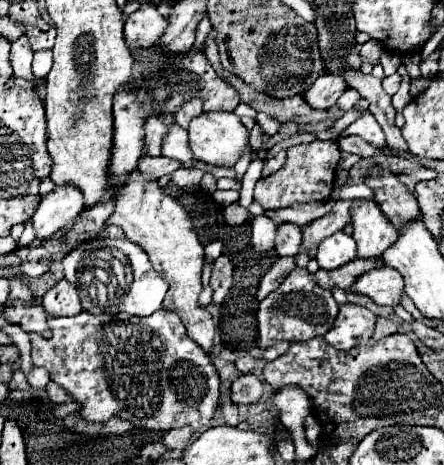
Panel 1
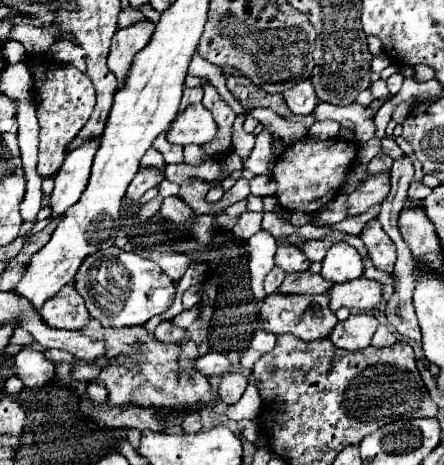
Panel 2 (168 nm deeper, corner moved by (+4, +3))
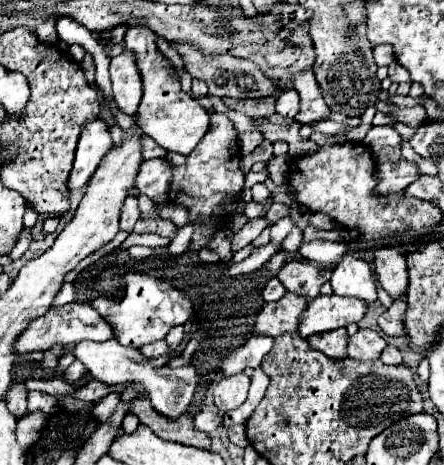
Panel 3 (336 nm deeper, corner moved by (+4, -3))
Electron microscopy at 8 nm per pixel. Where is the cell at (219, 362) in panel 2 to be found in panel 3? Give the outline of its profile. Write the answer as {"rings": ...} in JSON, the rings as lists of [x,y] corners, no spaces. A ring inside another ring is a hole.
{"rings":[[[116,340],[76,344],[74,356],[88,368],[88,372],[96,380],[100,380],[104,384],[120,384],[120,382],[144,384],[148,398],[152,402],[152,408],[166,418],[178,418],[180,414],[184,414],[188,410],[192,396],[194,396],[194,390],[198,386],[198,374],[196,374],[192,364],[182,366],[182,368],[168,368],[168,366],[156,368],[136,348],[126,348],[126,346],[118,344]]]}

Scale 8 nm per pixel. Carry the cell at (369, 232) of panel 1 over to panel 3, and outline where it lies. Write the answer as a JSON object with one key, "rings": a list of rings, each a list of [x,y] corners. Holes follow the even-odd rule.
{"rings":[[[380,248],[374,252],[374,266],[380,286],[392,300],[402,300],[408,290],[406,258],[396,248]]]}

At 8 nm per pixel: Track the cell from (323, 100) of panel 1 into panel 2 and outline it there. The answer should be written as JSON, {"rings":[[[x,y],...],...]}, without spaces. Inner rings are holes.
{"rings":[[[306,80],[306,82],[300,82],[298,86],[294,86],[292,90],[286,90],[284,92],[284,100],[288,104],[288,108],[294,112],[294,114],[310,114],[320,98],[316,96],[314,92],[314,86],[312,86],[312,80]]]}

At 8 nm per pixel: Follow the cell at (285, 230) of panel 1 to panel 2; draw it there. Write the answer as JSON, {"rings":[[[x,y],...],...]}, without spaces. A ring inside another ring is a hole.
{"rings":[[[280,244],[276,250],[276,266],[284,272],[302,272],[310,268],[310,260],[294,244]]]}

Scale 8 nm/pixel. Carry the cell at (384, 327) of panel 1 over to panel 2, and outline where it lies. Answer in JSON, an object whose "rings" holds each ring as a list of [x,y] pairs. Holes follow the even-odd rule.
{"rings":[[[378,326],[376,334],[374,334],[374,338],[372,338],[372,346],[376,346],[376,348],[384,348],[384,346],[394,344],[396,340],[398,340],[398,338],[396,338],[394,332],[390,332],[386,326]]]}

